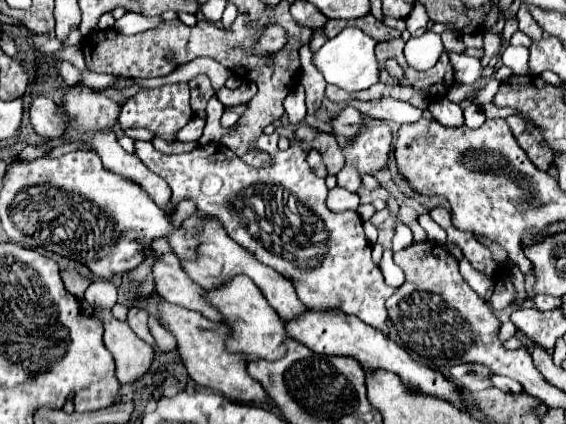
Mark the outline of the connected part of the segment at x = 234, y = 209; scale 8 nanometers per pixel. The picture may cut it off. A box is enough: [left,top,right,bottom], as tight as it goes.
[134,132,396,332]

